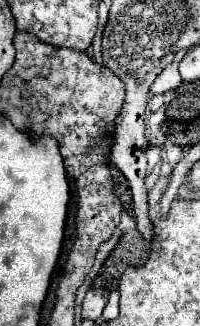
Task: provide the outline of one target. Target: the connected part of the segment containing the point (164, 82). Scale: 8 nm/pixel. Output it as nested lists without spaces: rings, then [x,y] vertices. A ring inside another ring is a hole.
[[[173,61],[173,63],[167,65],[167,67],[163,69],[163,73],[157,77],[157,81],[153,83],[151,91],[157,93],[157,95],[161,95],[161,93],[167,93],[167,91],[171,91],[171,89],[177,89],[179,83],[181,83],[181,75],[179,75],[179,71],[177,71],[177,61]]]

